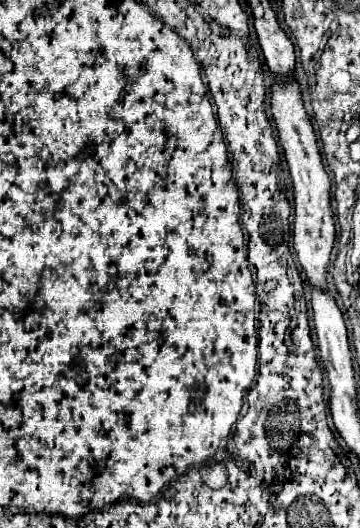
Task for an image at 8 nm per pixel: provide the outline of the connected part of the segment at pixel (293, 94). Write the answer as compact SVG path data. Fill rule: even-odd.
M295 81L273 83L271 93L271 109L277 123L279 139L285 149L285 159L289 165L289 173L293 179L293 195L295 195L295 221L293 221L293 245L297 259L311 283L313 289L327 291L327 267L331 261L331 249L335 243L335 225L333 213L329 207L329 177L325 173L321 153L317 147L317 137L311 127L309 115L303 109L301 91Z

